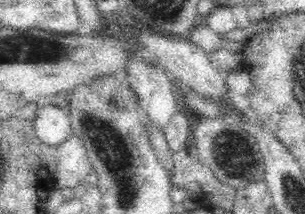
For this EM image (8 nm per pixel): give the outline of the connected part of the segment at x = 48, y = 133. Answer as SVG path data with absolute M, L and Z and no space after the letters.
M55 101L40 103L34 119L34 134L51 150L64 144L73 135L67 111L58 107Z

